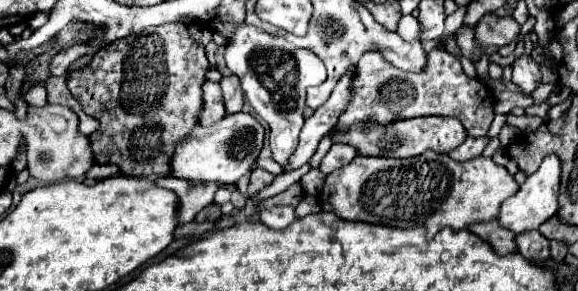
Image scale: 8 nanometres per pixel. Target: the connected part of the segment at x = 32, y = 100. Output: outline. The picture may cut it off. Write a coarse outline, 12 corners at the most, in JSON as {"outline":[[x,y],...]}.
{"outline":[[30,84],[24,98],[30,106],[46,104],[46,88]]}

